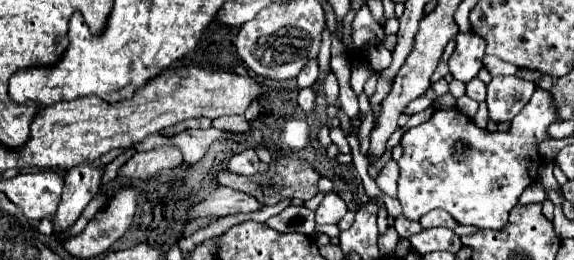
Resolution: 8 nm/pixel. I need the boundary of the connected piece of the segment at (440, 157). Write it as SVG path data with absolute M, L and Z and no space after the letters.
M540 87L526 103L526 107L514 117L512 127L506 133L500 133L500 131L488 133L486 129L478 129L474 121L458 109L436 109L426 123L408 129L400 139L402 157L398 159L398 167L400 167L398 201L404 209L404 215L408 219L418 221L424 213L440 207L448 211L458 225L472 225L478 229L494 229L494 231L502 229L508 223L510 209L518 203L518 197L522 195L522 191L538 175L540 153L536 145L540 141L550 139L546 135L546 129L554 121L558 121L554 99L548 91Z

